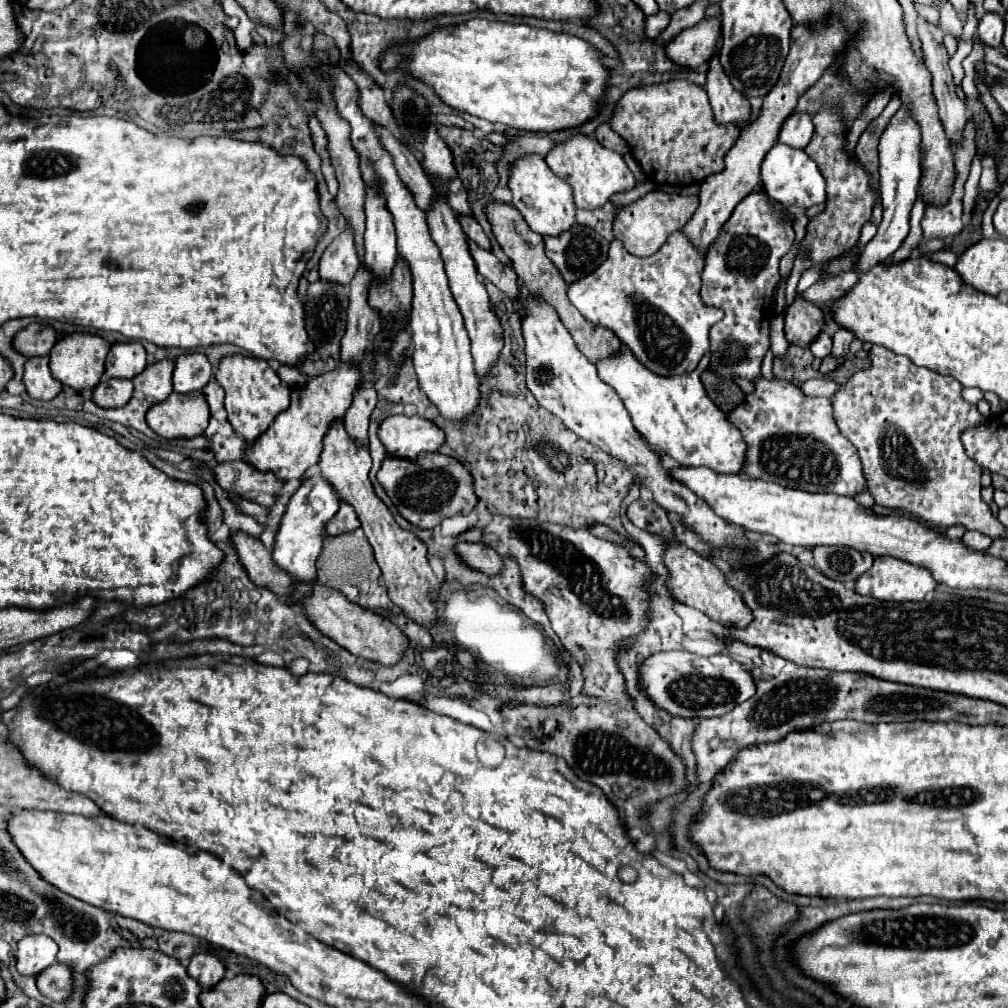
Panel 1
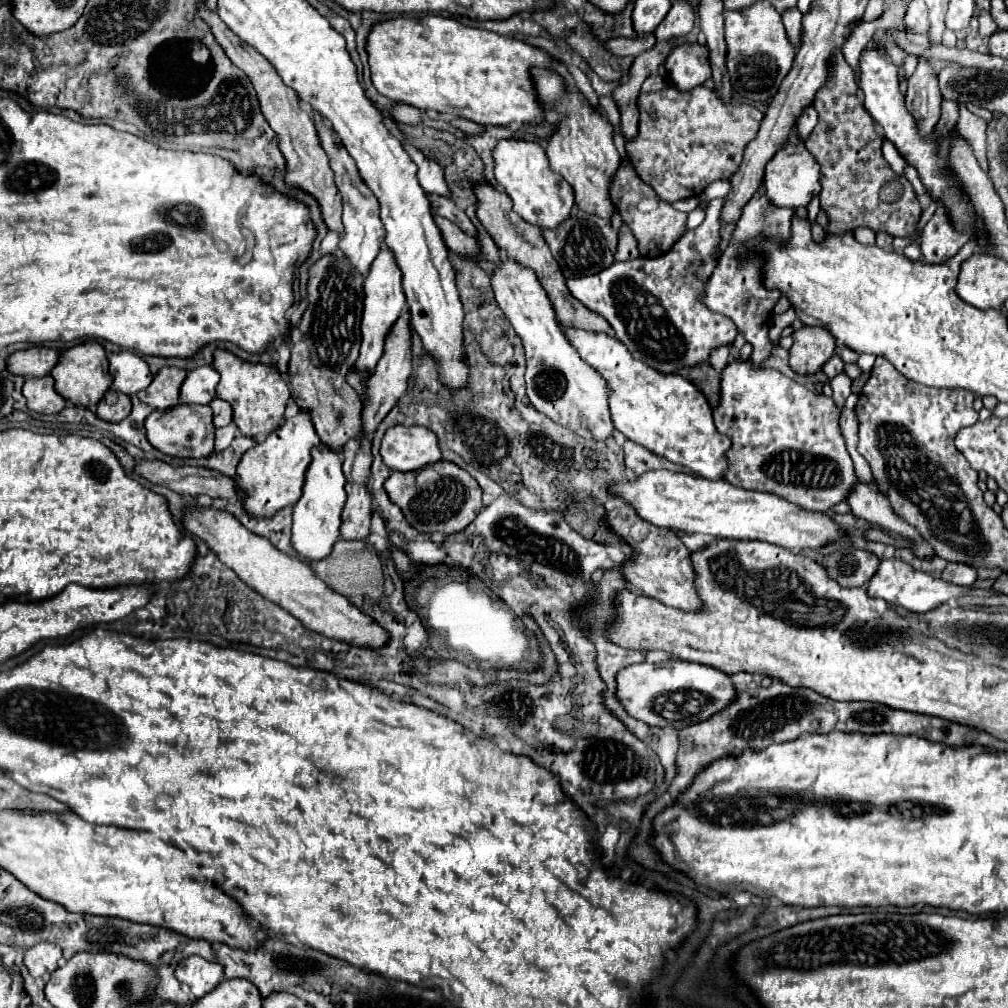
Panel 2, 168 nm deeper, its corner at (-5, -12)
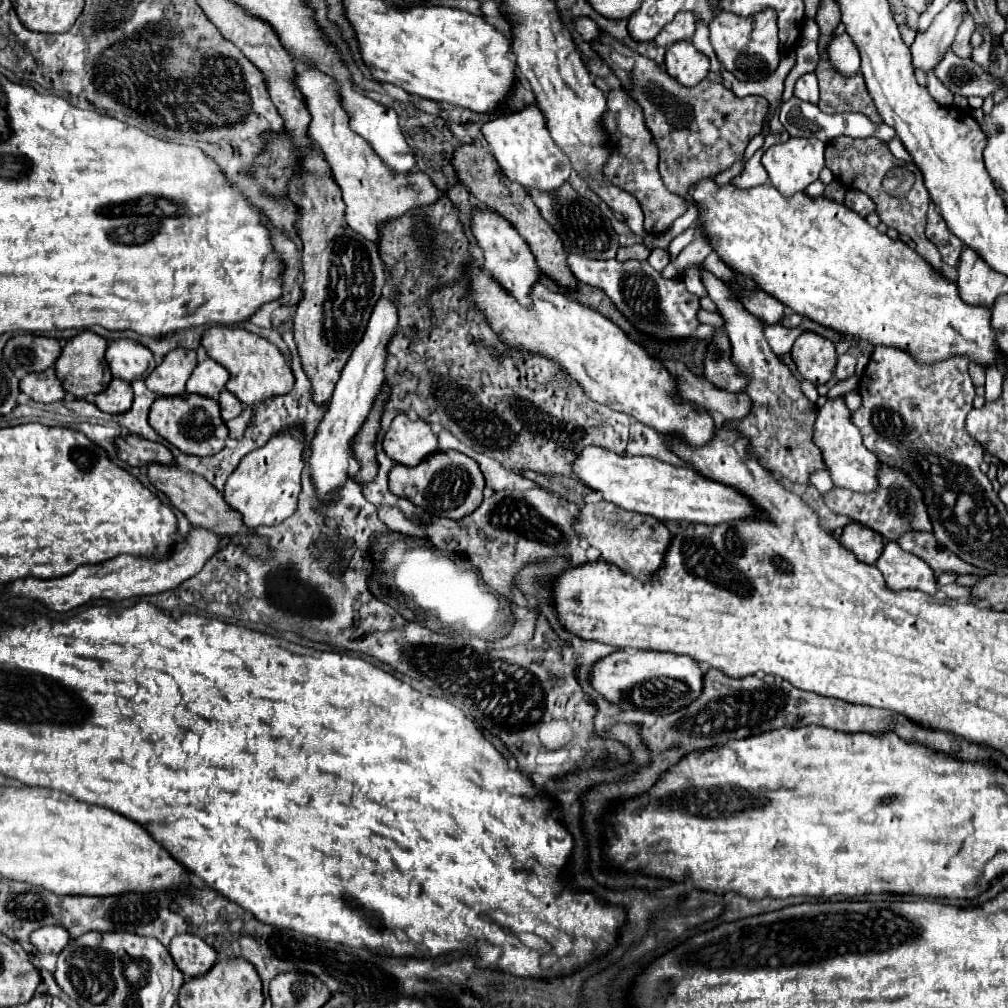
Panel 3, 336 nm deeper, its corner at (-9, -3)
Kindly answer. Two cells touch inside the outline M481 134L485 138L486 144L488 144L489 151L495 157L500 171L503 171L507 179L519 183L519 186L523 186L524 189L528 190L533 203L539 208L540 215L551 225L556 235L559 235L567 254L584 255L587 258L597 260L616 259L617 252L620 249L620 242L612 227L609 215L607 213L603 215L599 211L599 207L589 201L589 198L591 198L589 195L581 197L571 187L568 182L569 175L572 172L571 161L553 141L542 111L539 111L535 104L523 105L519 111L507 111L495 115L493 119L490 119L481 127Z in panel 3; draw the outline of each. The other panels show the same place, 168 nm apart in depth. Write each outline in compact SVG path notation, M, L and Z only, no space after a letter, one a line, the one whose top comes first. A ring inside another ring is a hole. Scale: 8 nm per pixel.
M535 104L523 105L519 111L495 115L481 127L481 134L500 171L503 171L507 179L519 183L524 189L555 191L568 182L572 172L571 161L553 141L542 111Z
M565 182L555 191L528 190L529 196L539 208L540 215L559 235L567 254L584 255L597 260L616 259L620 242L615 233L609 215L603 215L595 203L589 201L589 195L581 197L569 182Z

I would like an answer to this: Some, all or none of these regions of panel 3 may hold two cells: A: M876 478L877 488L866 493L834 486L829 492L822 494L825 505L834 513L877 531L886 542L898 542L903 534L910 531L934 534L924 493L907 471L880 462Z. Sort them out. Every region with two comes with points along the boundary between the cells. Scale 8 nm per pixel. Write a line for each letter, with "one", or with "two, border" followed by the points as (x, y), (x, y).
A: one

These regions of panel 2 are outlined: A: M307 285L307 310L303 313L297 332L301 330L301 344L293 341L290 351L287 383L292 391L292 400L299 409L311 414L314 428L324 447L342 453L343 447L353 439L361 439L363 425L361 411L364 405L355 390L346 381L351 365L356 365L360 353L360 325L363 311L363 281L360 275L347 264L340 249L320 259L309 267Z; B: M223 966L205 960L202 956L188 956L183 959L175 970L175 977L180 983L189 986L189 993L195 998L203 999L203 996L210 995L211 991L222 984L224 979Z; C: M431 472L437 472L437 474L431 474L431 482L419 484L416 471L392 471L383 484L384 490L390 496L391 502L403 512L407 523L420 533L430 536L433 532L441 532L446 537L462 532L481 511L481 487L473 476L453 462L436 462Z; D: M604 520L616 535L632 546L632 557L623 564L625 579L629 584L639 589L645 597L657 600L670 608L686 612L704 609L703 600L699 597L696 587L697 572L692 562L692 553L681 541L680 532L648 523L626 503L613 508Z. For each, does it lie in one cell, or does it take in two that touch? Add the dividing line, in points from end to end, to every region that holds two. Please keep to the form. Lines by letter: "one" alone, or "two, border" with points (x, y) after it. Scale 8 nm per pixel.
A: one
B: one
C: one
D: one

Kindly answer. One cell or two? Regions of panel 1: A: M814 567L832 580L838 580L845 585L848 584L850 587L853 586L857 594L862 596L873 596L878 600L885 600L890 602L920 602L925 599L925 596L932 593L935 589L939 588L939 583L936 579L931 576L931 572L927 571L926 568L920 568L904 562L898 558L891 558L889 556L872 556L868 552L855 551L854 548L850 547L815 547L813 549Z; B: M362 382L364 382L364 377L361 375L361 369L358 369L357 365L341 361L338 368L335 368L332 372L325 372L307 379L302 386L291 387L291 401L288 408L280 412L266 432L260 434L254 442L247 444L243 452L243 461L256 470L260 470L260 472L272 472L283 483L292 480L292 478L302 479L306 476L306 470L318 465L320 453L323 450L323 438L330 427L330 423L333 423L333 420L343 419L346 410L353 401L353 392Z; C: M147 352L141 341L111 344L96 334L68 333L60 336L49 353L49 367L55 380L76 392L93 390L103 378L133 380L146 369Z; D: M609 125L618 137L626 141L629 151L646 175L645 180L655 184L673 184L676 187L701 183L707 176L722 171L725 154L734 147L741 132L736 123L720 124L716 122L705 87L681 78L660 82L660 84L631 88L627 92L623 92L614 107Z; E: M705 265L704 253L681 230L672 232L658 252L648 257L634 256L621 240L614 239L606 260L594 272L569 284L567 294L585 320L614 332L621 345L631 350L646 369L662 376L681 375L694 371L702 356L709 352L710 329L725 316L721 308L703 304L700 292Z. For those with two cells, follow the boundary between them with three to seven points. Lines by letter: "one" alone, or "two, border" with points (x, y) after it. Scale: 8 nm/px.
A: two, border (874, 556), (871, 565), (856, 580), (853, 586)
B: one
C: two, border (111, 344), (104, 361), (105, 377)
D: one
E: one

